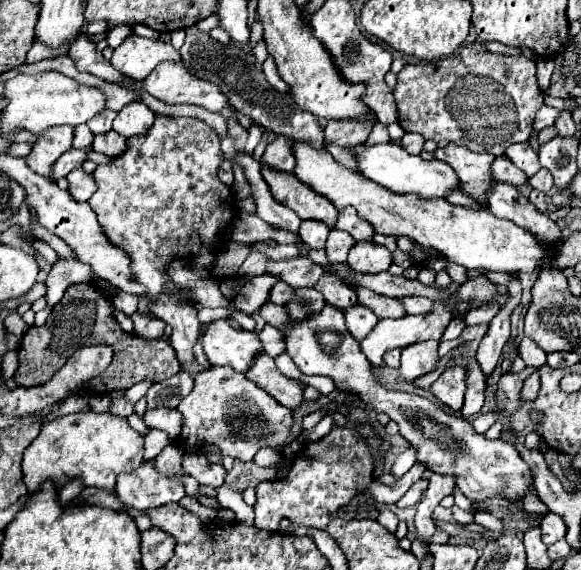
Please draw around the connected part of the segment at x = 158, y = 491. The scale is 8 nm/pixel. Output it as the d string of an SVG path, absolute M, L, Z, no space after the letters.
M142 462L138 470L118 476L116 496L124 506L150 510L168 502L182 500L184 486L176 478L158 474L150 462Z

